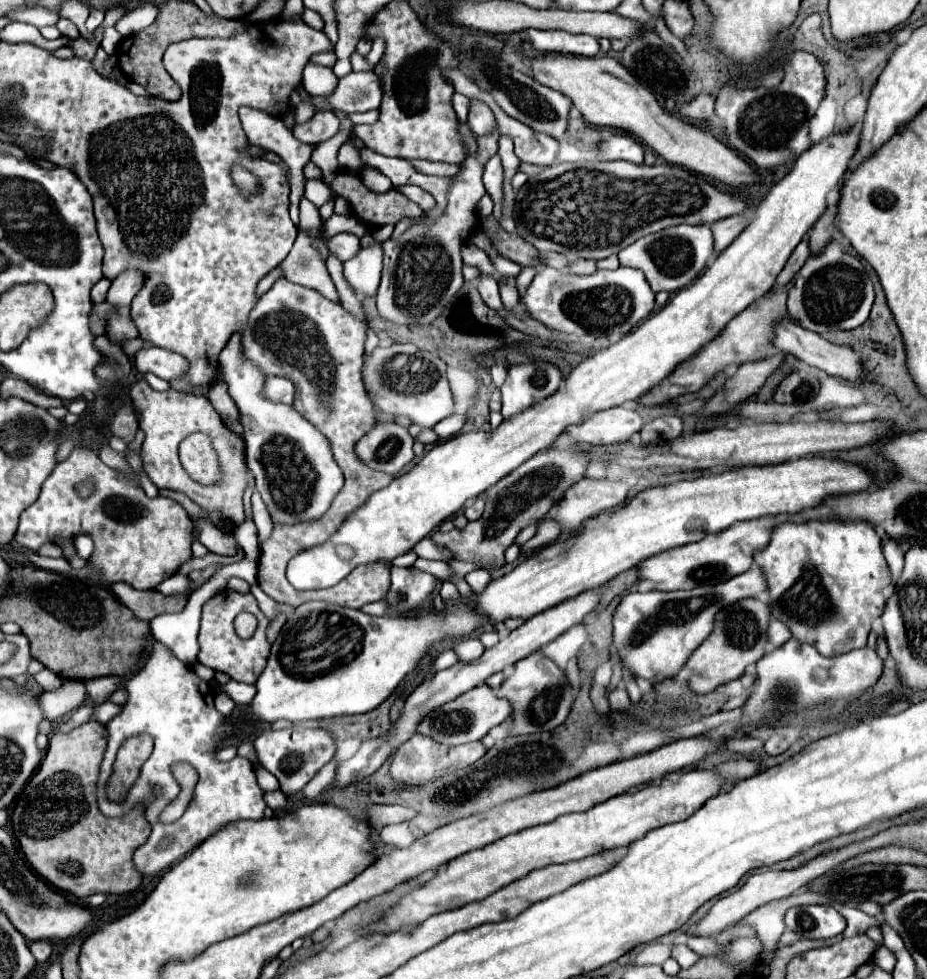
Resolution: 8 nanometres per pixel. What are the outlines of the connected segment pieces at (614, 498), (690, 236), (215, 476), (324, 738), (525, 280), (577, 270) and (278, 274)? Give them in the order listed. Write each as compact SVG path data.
M581 479L581 483L573 485L565 497L547 513L547 517L557 519L563 529L573 531L585 519L619 507L627 499L627 493L629 487L619 481Z
M677 225L637 239L633 245L619 251L619 261L625 267L641 269L655 293L659 291L671 293L695 281L697 275L703 271L711 253L713 253L713 233L709 225L695 225L695 227Z
M193 433L179 445L179 459L183 469L201 485L215 485L221 481L221 465L205 433Z
M291 727L291 729L281 729L281 731L263 731L255 741L255 751L257 751L257 759L259 763L271 771L279 785L281 791L285 795L293 795L297 791L301 791L311 779L313 775L333 759L337 745L335 745L335 737L321 729L321 727Z
M523 267L521 275L517 277L517 291L519 291L519 297L523 297L523 293L527 291L529 283L531 283L533 277L535 277L535 273L537 273L537 269L533 269L533 267Z
M579 259L579 261L575 261L575 263L569 265L569 273L573 273L573 275L593 275L595 271L597 271L595 261Z
M278 267L273 269L269 274L267 274L258 284L257 286L257 297L261 297L264 293L266 293L273 284L279 279L282 278L283 274Z

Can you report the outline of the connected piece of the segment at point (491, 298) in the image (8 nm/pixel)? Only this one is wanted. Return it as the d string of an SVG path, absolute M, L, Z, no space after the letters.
M485 275L485 277L481 279L481 283L479 283L479 293L481 293L483 301L485 301L490 309L498 312L504 308L501 297L499 297L499 285L497 279Z

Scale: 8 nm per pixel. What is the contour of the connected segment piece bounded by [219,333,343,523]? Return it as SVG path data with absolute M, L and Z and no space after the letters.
M233 333L219 355L219 365L245 429L245 453L247 465L255 475L255 489L261 493L271 519L277 523L295 523L321 517L343 487L343 473L331 455L325 435L291 405L273 403L261 395L267 377L255 363L249 363L245 351L241 353L241 333Z

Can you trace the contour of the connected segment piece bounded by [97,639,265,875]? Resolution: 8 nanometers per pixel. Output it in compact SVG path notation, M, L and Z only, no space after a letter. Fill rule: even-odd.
M151 639L147 649L147 659L143 667L125 681L125 689L129 693L123 709L119 715L115 715L107 725L107 751L101 765L101 777L99 777L99 809L105 815L123 815L127 813L135 803L147 805L147 819L153 827L151 837L145 845L141 845L135 851L135 865L143 875L153 875L169 869L173 863L177 863L183 855L191 853L201 841L215 835L221 827L225 827L231 821L239 819L261 819L265 809L263 789L257 785L253 765L251 761L243 757L235 757L227 763L219 763L215 759L215 747L217 743L233 731L231 725L225 725L225 717L221 717L213 707L213 691L209 683L199 679L195 671L177 659L167 645L163 645L157 639ZM139 733L149 733L155 739L155 749L149 757L149 761L141 767L141 777L137 777L137 783L127 791L125 799L121 803L113 803L107 799L105 785L113 773L113 763L117 749L123 739ZM175 763L189 763L197 775L199 781L195 785L193 799L183 813L181 819L175 823L161 823L159 813L165 809L165 805L177 797L179 783L175 781L171 773L171 765ZM165 839L171 839L169 845L163 845Z

